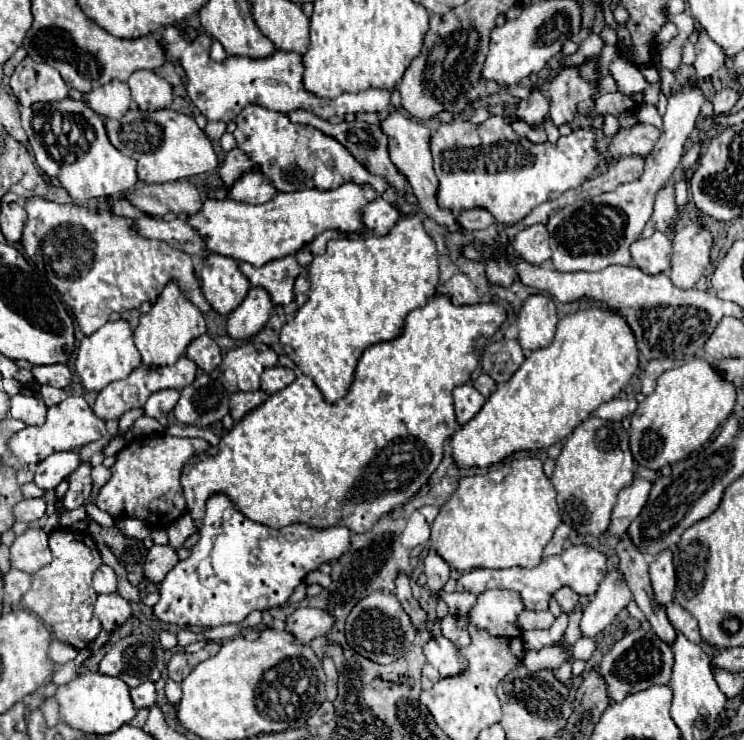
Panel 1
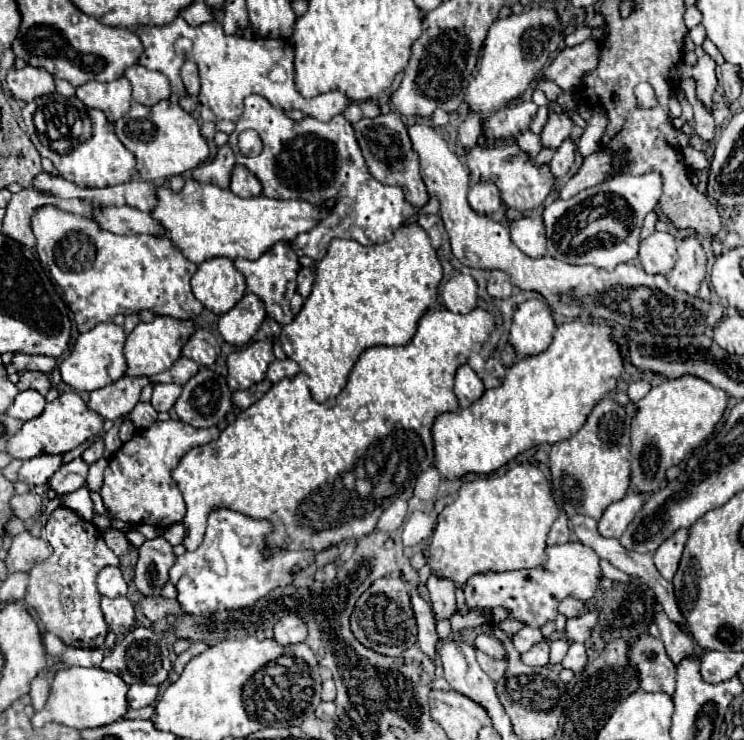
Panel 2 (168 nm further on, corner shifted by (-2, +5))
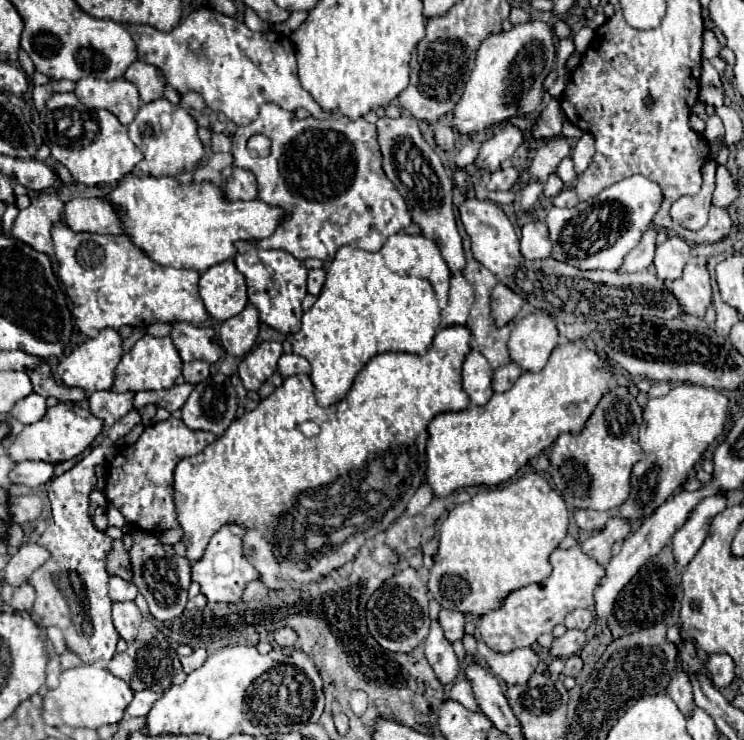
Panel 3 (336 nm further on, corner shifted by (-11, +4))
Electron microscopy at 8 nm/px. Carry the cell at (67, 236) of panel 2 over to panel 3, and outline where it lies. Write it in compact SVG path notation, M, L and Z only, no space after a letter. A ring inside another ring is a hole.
M64 222L52 228L54 254L58 260L58 276L72 300L76 326L88 338L104 328L118 330L128 324L132 328L148 328L156 322L188 322L200 326L208 314L198 294L200 274L186 268L160 266L136 248L126 234L102 236L90 232L72 232Z

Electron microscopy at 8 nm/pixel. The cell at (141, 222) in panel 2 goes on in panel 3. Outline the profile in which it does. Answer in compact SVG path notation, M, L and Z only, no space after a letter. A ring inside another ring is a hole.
M72 198L64 204L64 224L76 232L122 234L120 216L100 198Z

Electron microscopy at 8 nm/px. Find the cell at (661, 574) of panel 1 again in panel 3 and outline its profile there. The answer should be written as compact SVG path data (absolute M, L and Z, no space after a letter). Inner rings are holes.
M726 494L708 496L708 498L700 500L700 504L692 510L686 524L680 530L676 530L676 534L672 538L672 548L674 548L676 562L680 566L686 566L694 558L694 554L698 552L698 548L702 546L702 542L708 534L708 526L712 522L712 518L716 514L720 514L726 506L728 506Z

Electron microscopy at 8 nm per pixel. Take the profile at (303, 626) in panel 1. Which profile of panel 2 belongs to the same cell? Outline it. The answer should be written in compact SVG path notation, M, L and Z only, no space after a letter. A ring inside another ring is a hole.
M285 615L283 619L279 619L273 627L275 631L275 641L279 645L293 645L293 643L301 643L307 637L307 623L297 617L297 615Z

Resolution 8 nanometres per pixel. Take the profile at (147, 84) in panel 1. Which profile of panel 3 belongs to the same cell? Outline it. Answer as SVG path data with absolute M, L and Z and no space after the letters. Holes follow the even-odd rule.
M142 60L132 62L132 66L124 72L122 76L124 80L136 84L142 102L152 102L162 98L162 90L164 90L164 78L158 76L156 68L152 64L146 64Z

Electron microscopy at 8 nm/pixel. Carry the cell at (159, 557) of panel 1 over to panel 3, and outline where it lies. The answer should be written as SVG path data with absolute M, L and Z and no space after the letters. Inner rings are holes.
M144 530L130 532L134 544L130 548L130 562L132 562L132 582L138 586L138 592L146 598L150 614L160 622L170 622L178 618L188 602L188 588L192 582L192 566L186 558L178 556L172 546L162 544L154 534Z

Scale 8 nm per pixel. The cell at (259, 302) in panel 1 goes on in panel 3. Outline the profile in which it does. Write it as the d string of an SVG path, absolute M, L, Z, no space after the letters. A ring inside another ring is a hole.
M248 304L240 314L222 322L220 342L224 350L234 358L242 358L244 354L248 354L258 336L258 326L258 310L252 304Z

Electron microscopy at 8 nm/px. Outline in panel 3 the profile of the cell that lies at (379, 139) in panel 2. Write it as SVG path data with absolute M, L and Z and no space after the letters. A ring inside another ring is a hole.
M384 116L378 120L376 126L378 126L378 142L384 156L384 172L406 200L412 222L422 228L422 234L426 238L432 238L436 242L450 272L452 274L462 272L466 266L466 258L454 216L454 204L452 204L454 180L450 176L450 170L446 170L440 156L422 138L416 118L400 116L394 120Z

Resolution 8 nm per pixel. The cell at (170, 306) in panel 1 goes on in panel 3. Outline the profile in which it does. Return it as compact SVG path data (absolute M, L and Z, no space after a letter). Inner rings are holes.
M142 336L134 348L122 356L120 364L114 370L114 386L112 392L140 392L140 390L164 390L170 388L176 378L182 372L182 360L170 340L166 338L152 338L152 336Z

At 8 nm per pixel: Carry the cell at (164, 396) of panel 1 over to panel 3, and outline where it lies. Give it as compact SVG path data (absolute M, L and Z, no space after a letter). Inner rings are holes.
M184 382L184 384L176 384L168 390L158 390L158 392L136 392L134 394L134 406L136 408L144 408L146 404L154 404L154 406L162 406L168 412L180 410L180 406L184 406L184 402L188 400L188 394L192 392L192 384Z

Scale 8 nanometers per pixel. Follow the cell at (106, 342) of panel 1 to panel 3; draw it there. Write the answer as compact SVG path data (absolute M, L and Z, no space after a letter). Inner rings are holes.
M104 328L94 340L86 340L78 348L74 348L56 368L56 374L66 386L78 386L86 392L110 390L114 384L114 368L122 358L122 338L114 328Z

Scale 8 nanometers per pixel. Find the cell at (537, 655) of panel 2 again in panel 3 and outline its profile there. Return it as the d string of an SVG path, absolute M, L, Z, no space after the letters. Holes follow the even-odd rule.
M478 642L478 654L484 658L488 668L510 686L528 682L540 662L538 654L530 648L518 648L508 654L500 654L490 650L484 642Z

